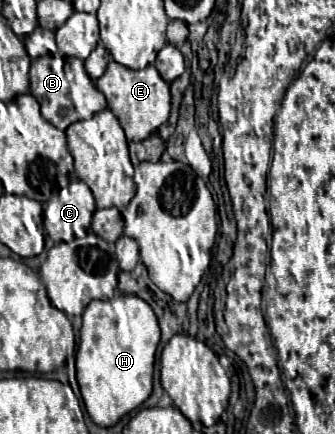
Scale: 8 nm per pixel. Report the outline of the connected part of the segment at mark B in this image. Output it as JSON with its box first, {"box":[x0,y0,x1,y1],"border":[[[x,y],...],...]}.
{"box":[29,56,106,130],"border":[[[42,56],[42,58],[31,59],[29,81],[29,92],[38,100],[42,108],[42,116],[58,130],[66,130],[70,124],[78,120],[88,120],[96,112],[106,108],[104,94],[96,88],[94,80],[88,78],[84,70],[84,62],[78,58]]]}

